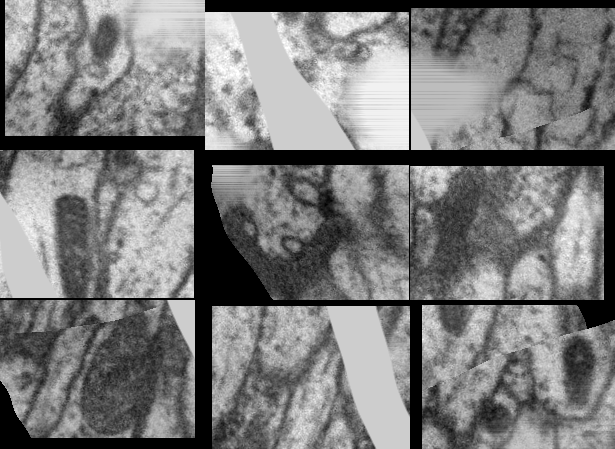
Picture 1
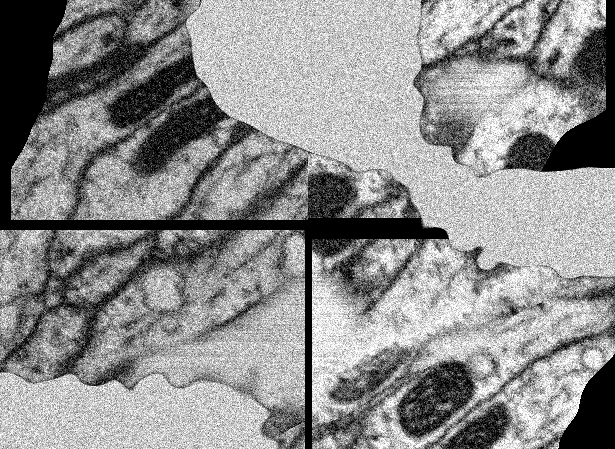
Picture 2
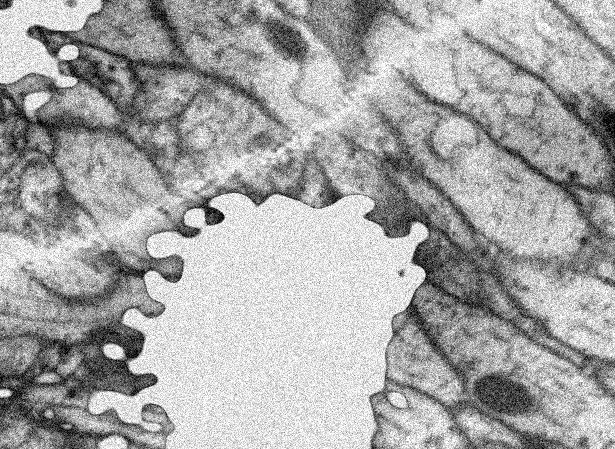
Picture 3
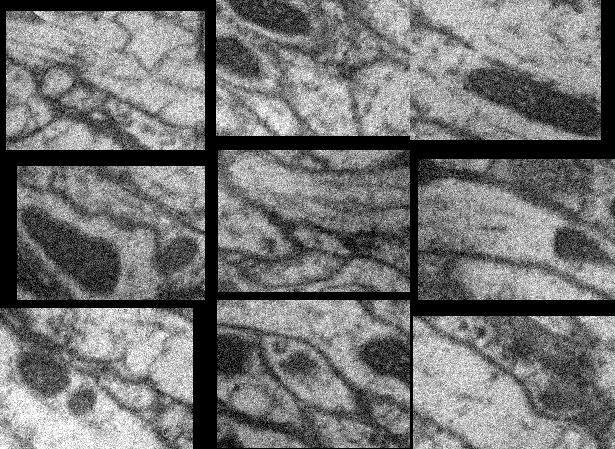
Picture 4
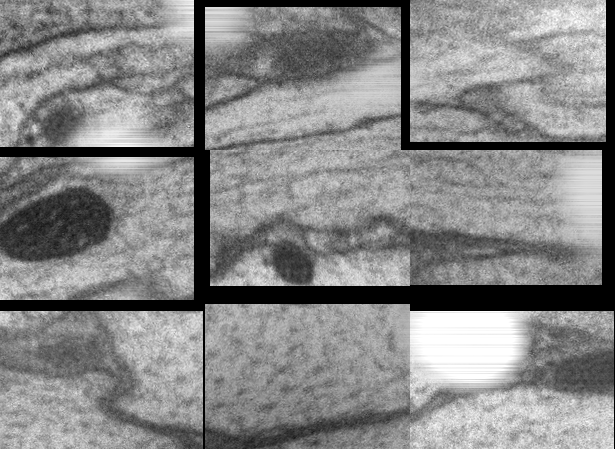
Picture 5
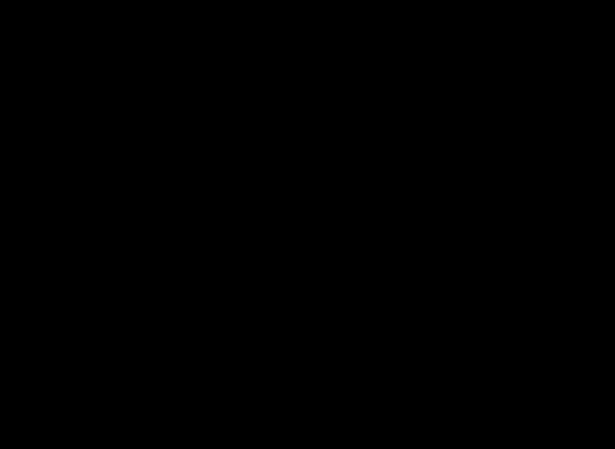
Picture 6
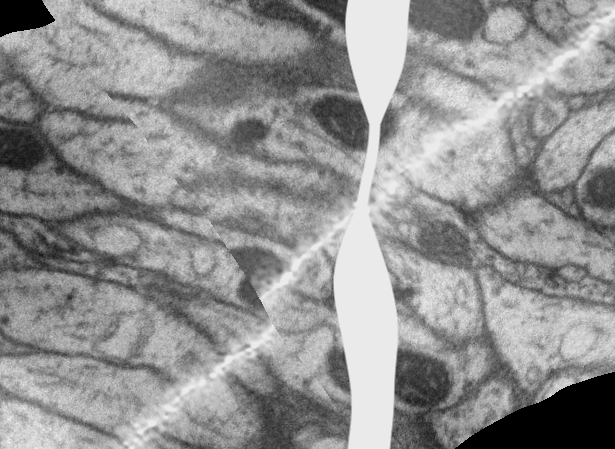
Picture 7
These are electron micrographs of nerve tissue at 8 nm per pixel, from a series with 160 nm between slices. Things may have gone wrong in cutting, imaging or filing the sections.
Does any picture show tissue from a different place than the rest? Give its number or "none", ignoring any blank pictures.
5

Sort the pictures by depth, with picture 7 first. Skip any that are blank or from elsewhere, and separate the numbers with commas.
7, 3, 2, 4, 1

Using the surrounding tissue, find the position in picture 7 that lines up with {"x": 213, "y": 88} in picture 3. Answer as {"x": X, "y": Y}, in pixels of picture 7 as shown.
{"x": 472, "y": 307}

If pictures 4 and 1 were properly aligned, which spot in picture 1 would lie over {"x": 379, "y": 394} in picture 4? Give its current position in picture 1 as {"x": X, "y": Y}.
{"x": 532, "y": 182}

